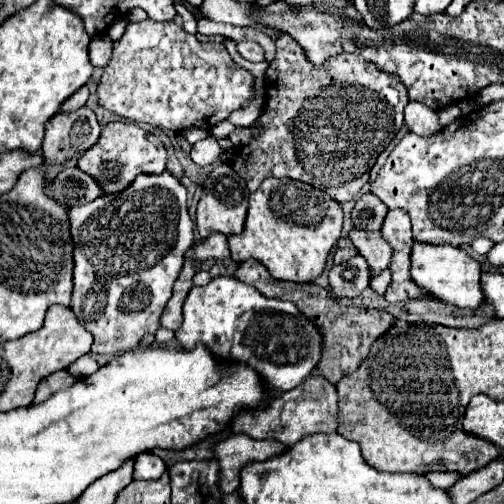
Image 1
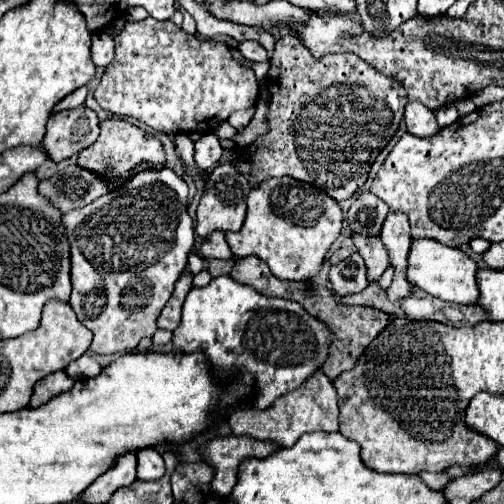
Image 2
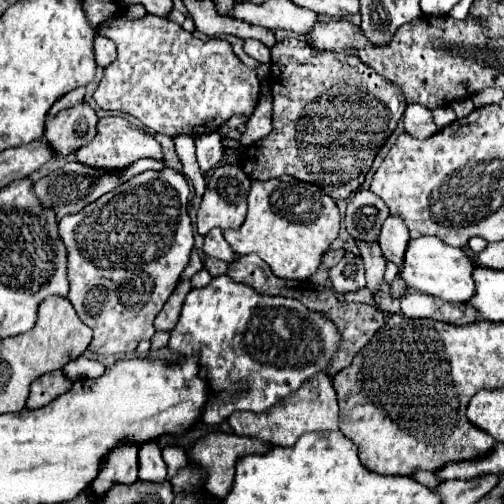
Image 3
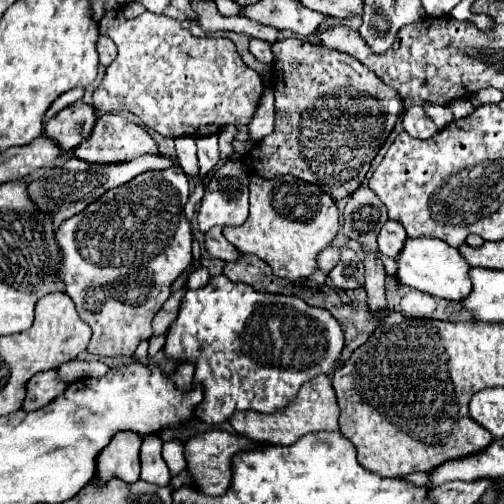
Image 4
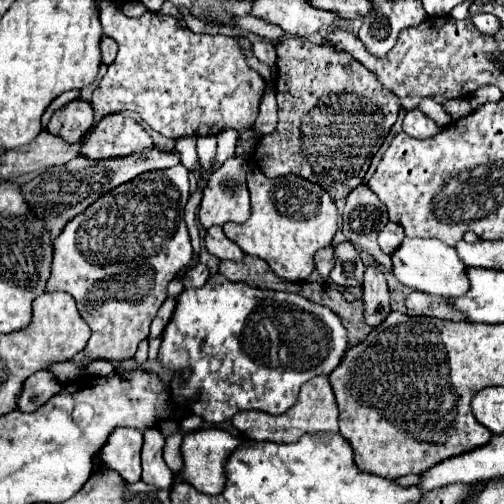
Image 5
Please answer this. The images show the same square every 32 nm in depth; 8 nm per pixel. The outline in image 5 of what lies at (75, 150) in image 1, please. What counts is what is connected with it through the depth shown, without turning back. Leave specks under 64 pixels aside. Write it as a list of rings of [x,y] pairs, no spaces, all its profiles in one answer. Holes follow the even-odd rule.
[[[74,100],[66,104],[62,110],[54,112],[46,130],[54,136],[60,136],[66,144],[74,144],[82,140],[94,124],[94,110],[84,100]]]

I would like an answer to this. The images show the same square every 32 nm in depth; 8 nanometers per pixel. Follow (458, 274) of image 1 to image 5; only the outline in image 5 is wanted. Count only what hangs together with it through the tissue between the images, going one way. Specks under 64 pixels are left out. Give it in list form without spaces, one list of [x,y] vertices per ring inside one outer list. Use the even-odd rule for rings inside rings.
[[[404,238],[402,246],[392,254],[392,262],[394,262],[394,270],[392,270],[394,278],[412,290],[420,290],[442,298],[460,298],[470,288],[468,276],[466,276],[468,266],[462,264],[462,260],[456,254],[456,248],[440,240]]]

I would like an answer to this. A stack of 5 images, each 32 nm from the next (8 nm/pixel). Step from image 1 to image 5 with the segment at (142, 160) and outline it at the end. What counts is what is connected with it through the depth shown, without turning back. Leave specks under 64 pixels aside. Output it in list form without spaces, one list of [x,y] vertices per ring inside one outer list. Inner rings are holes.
[[[112,114],[104,116],[96,124],[92,134],[82,144],[80,154],[90,160],[106,160],[140,154],[146,148],[154,148],[146,130],[122,114]]]

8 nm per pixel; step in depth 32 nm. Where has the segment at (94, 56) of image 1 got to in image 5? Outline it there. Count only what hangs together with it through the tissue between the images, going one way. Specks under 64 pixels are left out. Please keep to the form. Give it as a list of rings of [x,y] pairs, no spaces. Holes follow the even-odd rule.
[[[102,36],[100,40],[100,54],[102,54],[102,64],[112,64],[114,58],[116,58],[116,52],[118,52],[118,44],[108,38],[108,36]]]

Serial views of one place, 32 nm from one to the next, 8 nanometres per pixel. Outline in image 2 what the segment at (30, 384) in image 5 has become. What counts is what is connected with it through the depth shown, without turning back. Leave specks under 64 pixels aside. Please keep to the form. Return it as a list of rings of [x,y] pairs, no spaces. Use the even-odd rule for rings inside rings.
[[[60,370],[60,372],[52,372],[52,374],[44,376],[44,378],[38,380],[36,386],[34,386],[34,394],[32,394],[30,406],[36,408],[36,406],[48,402],[48,400],[54,398],[56,394],[70,390],[72,384],[74,384],[74,380],[72,380],[70,376],[66,376],[64,370]]]

